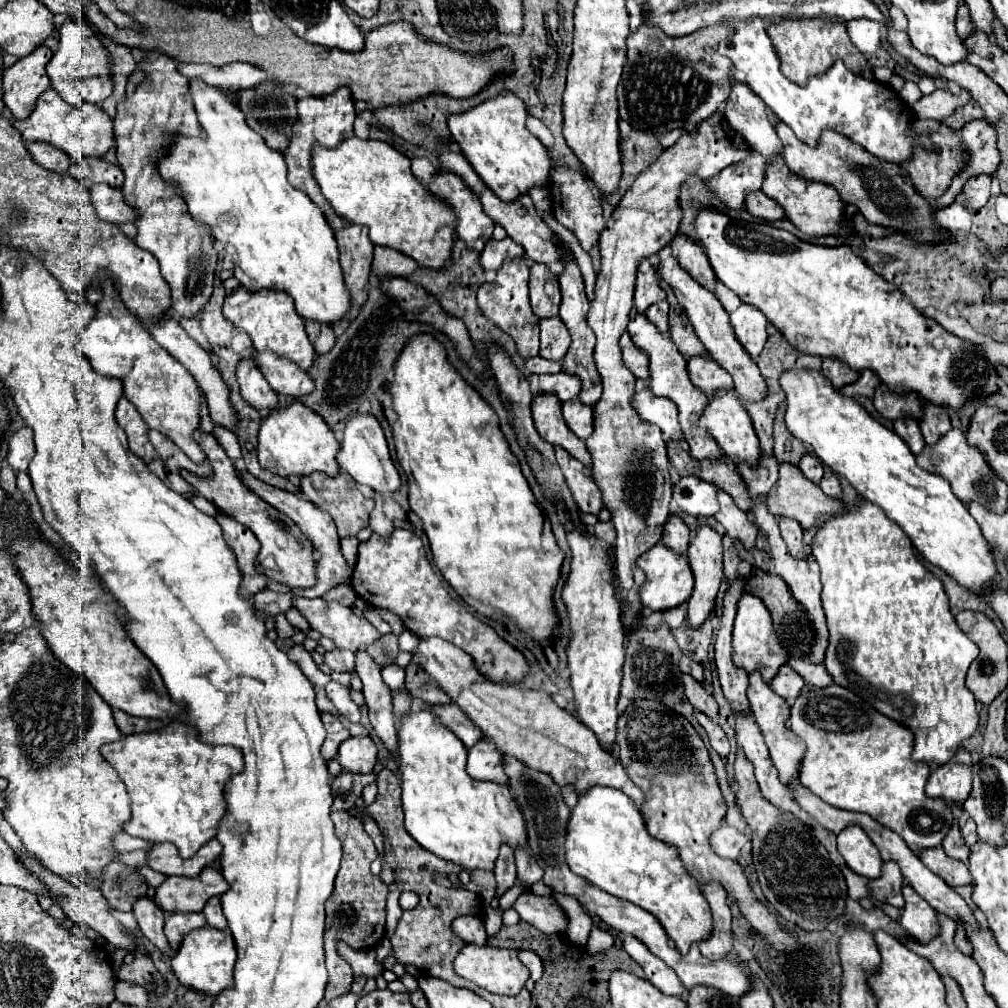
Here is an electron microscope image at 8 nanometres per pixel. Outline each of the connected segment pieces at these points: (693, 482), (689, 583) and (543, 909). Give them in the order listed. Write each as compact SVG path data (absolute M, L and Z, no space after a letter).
M683 476L673 486L673 498L681 512L701 518L701 516L713 516L719 510L717 504L717 492L719 488L715 484L703 482L695 476Z
M657 544L649 552L639 556L637 566L647 576L647 580L643 582L643 586L639 590L639 598L641 598L641 604L647 606L649 610L663 612L663 610L681 606L683 602L689 600L691 590L693 590L693 574L691 574L691 568L689 568L689 562L685 556L679 556L677 552L669 550L663 544Z
M533 892L521 894L511 906L521 920L539 928L545 934L563 934L567 932L567 916L553 898L543 898Z

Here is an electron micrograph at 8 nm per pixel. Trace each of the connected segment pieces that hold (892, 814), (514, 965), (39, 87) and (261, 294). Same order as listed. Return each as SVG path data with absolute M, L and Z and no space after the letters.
M837 684L825 688L811 688L807 690L807 694L801 694L791 706L791 718L787 720L787 728L807 746L799 766L799 780L815 796L835 808L869 814L883 826L897 832L913 852L921 852L925 848L935 848L937 844L941 844L953 824L953 814L941 798L929 798L925 794L929 766L911 760L913 734L909 730L905 730L897 722L887 720L887 716L879 714L865 700Z
M467 944L457 954L457 958L453 962L453 968L455 968L455 972L461 978L477 984L479 988L485 988L485 990L495 992L495 994L507 994L507 996L519 994L521 988L525 986L525 982L529 980L529 972L519 962L517 950L507 950L507 948L491 948L491 946L473 946L473 944Z
M37 46L29 56L19 58L3 72L3 104L15 120L25 120L35 110L39 96L49 88L45 66L51 56L53 52L47 46Z
M239 288L235 292L229 292L223 304L223 316L231 320L237 328L243 328L251 336L251 342L257 352L271 350L281 358L293 360L297 366L301 366L301 370L309 370L313 366L315 348L311 346L307 338L303 318L297 314L291 298L283 290L265 288L265 290L249 294Z

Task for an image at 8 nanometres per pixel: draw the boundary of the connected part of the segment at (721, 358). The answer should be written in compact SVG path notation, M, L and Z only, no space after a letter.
M657 254L653 260L657 260L659 276L673 288L679 304L685 308L689 322L693 324L693 328L695 328L699 340L705 344L707 352L715 358L715 362L719 362L719 366L723 366L723 370L727 370L733 376L733 384L735 384L735 390L739 392L741 400L761 400L761 398L765 398L765 394L767 394L765 380L759 374L757 364L743 350L743 346L739 346L739 342L735 340L735 334L733 334L731 324L729 324L729 314L723 310L723 306L715 298L715 294L705 290L699 282L695 282L691 278L691 274L687 274L687 270L683 270L679 266L679 260L673 254L667 254L667 256Z

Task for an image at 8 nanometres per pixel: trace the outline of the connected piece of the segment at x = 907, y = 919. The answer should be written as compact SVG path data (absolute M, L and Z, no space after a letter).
M907 884L903 886L903 898L905 898L905 908L899 920L903 930L921 944L927 944L933 938L937 938L939 936L937 912Z

